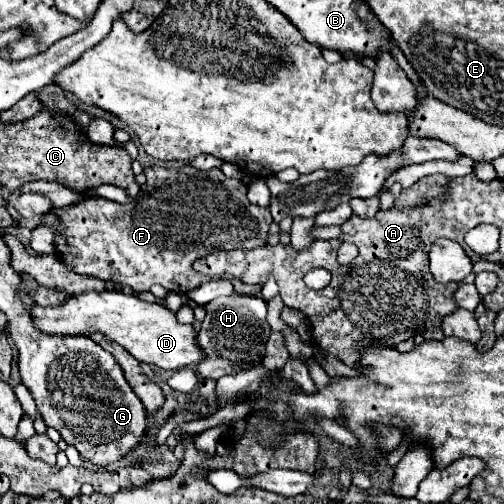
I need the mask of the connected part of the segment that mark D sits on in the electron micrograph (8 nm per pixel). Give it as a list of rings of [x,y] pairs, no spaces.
[[[122,290],[104,292],[82,292],[66,298],[58,306],[38,306],[30,308],[34,326],[44,334],[56,336],[90,336],[94,332],[104,334],[108,340],[120,344],[138,362],[154,364],[162,370],[180,370],[186,366],[196,366],[204,360],[204,352],[196,344],[196,330],[192,324],[178,324],[176,316],[162,304],[150,304],[134,294],[124,294]]]

